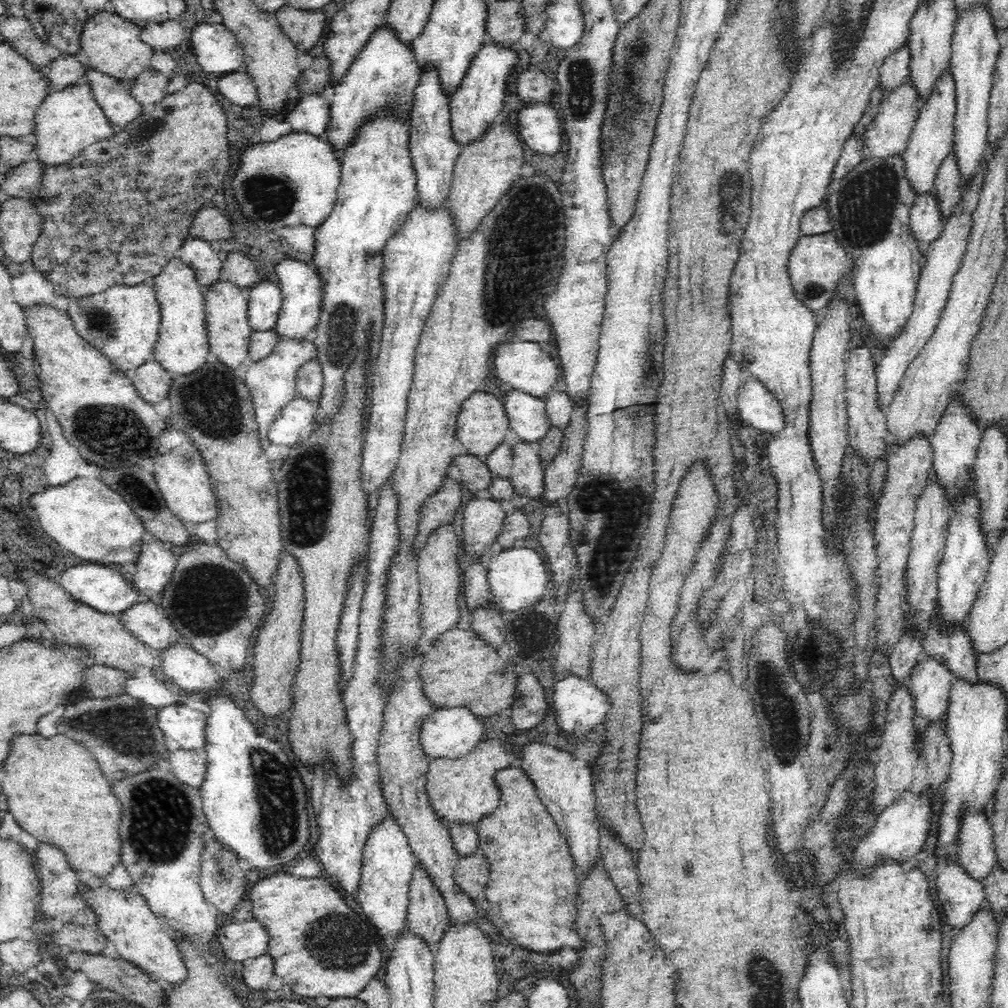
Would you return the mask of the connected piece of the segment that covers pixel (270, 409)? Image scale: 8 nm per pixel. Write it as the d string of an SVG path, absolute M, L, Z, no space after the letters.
M312 330L306 337L298 339L280 338L270 356L258 362L252 360L252 363L248 364L243 381L253 398L259 439L265 450L270 445L267 435L270 424L277 418L280 410L285 408L286 404L289 404L294 397L298 396L296 388L298 371L310 360L317 359L318 347L314 345L314 338L316 338L316 330Z

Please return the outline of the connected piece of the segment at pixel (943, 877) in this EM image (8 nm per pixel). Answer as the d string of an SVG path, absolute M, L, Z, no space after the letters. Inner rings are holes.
M944 858L939 866L936 896L947 917L946 924L953 932L958 931L986 904L984 884L974 879L957 858Z

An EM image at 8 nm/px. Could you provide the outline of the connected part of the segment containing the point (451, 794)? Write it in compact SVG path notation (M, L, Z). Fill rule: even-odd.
M514 740L480 741L465 756L456 758L432 759L428 769L428 784L424 789L428 791L432 809L446 821L452 823L478 823L498 808L502 793L496 785L496 772L504 768L520 767L522 764L522 746Z

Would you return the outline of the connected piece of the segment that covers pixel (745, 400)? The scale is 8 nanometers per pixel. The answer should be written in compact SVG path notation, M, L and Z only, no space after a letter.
M745 376L736 396L739 418L746 426L771 433L784 428L785 417L778 400L758 379Z

